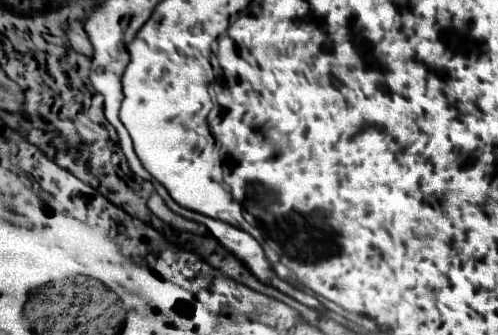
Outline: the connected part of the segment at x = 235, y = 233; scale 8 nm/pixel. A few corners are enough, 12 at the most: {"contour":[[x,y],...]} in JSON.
{"contour":[[166,192],[166,206],[204,224],[264,284],[294,300],[320,308],[320,302],[280,280],[262,246],[244,230],[178,206]]}

